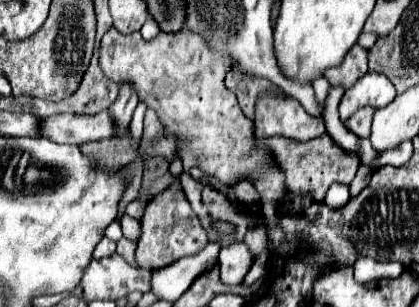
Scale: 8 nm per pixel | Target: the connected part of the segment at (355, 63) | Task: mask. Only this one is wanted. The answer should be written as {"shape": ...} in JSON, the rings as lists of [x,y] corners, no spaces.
{"shape":[[[355,45],[347,57],[343,59],[343,63],[339,67],[333,67],[331,71],[327,71],[327,81],[333,87],[343,87],[343,89],[351,89],[351,85],[355,85],[363,73],[367,73],[367,51],[361,49],[359,45]]]}

